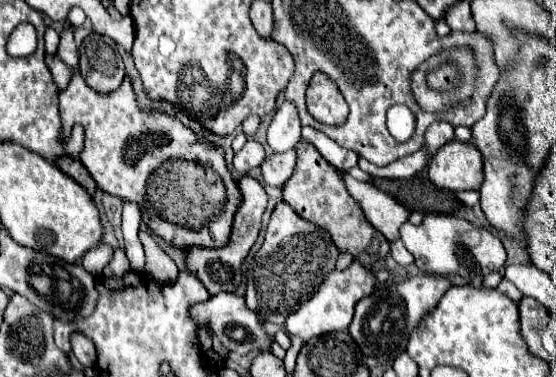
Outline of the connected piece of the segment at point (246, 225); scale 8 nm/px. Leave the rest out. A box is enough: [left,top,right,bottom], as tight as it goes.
[185,176,267,296]

